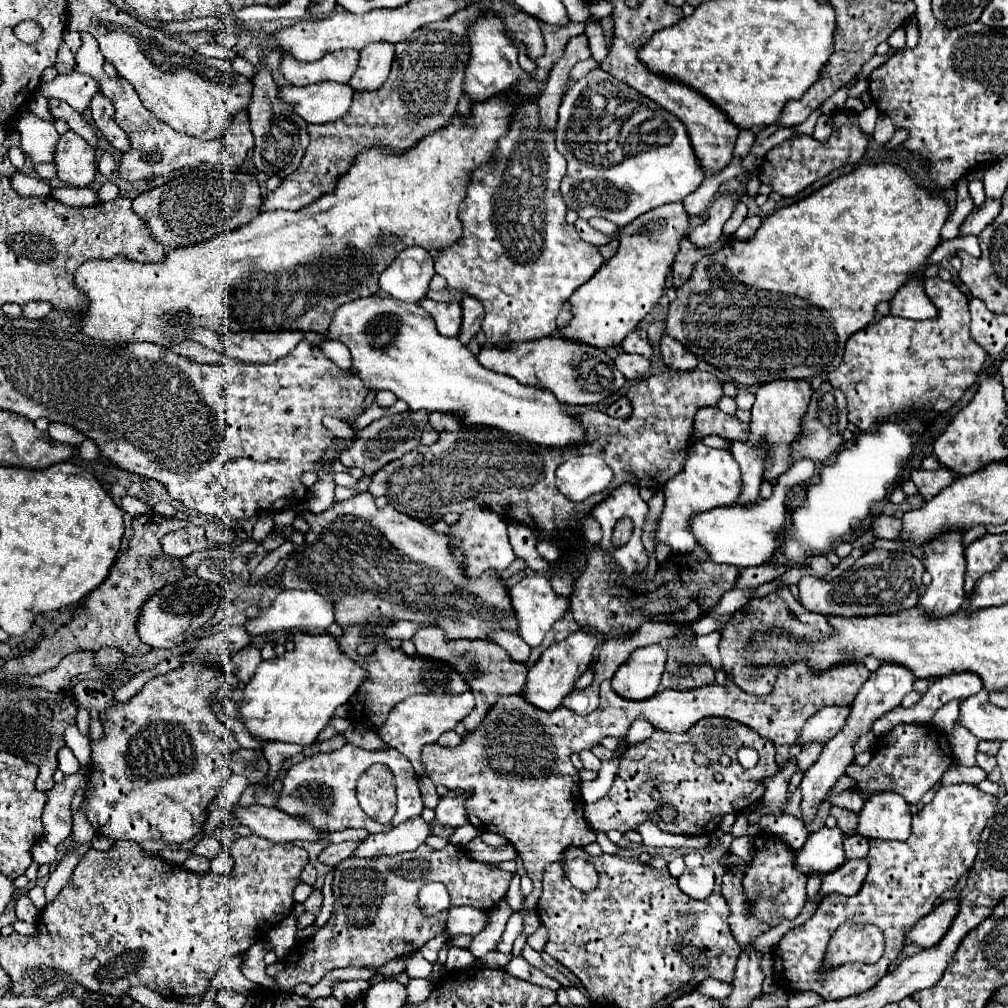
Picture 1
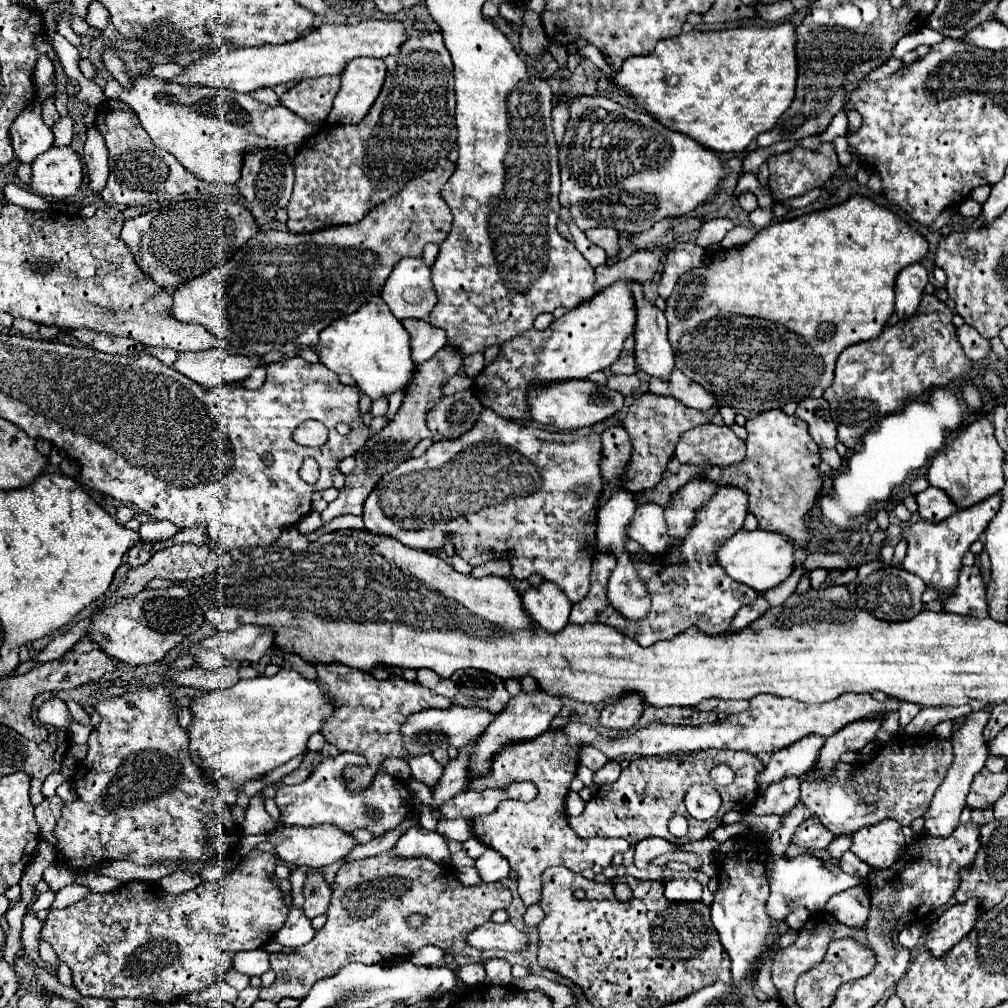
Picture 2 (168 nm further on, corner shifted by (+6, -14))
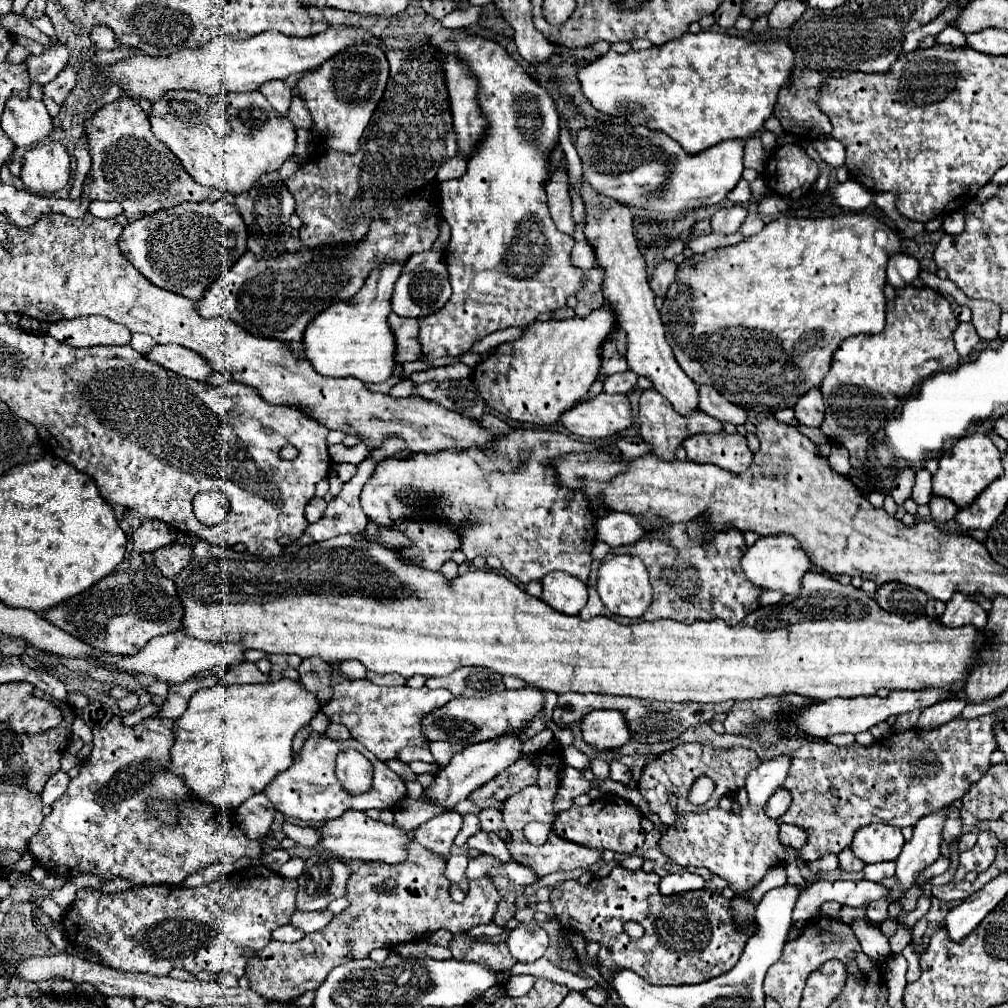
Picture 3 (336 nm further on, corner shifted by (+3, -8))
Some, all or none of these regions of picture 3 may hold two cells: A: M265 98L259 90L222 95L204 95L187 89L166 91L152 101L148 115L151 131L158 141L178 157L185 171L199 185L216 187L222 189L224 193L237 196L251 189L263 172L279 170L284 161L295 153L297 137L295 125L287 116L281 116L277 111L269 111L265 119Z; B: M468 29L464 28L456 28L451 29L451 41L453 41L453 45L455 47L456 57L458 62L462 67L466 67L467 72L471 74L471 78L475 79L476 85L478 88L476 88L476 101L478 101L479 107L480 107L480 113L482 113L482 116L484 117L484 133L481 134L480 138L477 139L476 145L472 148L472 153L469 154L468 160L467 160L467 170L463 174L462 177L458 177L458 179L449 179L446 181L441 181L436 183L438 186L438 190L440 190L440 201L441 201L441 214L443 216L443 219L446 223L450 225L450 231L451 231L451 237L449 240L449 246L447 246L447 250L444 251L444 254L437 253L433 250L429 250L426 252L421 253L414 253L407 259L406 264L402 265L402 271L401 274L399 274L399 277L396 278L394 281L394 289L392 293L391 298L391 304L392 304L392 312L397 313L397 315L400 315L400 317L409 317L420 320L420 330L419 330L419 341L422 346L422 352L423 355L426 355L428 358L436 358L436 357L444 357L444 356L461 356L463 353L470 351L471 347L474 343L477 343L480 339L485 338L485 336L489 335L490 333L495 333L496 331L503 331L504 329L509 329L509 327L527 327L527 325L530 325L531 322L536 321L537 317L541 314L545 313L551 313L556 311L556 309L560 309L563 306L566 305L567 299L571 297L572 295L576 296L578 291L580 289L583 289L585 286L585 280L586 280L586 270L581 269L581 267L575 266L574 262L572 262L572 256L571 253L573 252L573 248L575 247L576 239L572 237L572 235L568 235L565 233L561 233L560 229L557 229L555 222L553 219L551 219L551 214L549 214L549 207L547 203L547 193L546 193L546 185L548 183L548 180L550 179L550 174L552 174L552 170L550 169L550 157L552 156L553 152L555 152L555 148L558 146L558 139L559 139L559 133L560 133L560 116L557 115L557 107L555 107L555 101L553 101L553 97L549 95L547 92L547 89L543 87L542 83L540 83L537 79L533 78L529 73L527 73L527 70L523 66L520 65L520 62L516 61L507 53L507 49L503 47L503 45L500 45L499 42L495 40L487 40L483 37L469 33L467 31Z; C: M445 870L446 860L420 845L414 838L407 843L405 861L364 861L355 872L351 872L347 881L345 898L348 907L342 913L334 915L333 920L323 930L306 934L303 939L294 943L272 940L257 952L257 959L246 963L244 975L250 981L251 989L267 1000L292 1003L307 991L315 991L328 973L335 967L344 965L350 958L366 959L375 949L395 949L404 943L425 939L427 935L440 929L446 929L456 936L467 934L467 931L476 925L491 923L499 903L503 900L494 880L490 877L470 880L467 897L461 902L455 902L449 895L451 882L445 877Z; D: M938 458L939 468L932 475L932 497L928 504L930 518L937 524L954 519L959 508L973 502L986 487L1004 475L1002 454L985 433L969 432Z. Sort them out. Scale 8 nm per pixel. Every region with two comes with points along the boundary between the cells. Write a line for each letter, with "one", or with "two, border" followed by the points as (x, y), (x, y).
A: one
B: two, border (444, 254), (443, 263), (451, 288), (450, 297), (439, 310), (420, 320)
C: one
D: two, border (932, 494), (946, 496), (960, 507)

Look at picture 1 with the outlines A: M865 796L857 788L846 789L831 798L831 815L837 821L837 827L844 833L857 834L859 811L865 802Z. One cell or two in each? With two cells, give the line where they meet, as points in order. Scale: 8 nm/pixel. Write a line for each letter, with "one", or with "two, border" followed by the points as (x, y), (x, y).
A: two, border (832, 806), (836, 805), (847, 808), (858, 814)

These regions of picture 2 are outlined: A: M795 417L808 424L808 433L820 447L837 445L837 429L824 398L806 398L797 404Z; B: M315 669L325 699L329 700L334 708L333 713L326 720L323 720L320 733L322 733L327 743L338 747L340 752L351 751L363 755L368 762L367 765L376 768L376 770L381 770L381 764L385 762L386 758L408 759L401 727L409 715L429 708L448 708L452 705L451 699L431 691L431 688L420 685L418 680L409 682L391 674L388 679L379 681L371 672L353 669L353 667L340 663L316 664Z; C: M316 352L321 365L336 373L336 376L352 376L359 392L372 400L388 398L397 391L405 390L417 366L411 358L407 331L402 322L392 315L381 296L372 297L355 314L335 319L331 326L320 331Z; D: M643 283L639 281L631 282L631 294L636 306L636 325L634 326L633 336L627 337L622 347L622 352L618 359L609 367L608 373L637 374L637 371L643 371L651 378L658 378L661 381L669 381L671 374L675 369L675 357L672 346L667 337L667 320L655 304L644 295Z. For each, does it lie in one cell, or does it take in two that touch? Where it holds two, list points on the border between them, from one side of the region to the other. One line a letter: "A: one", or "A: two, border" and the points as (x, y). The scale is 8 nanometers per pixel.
A: one
B: one
C: one
D: two, border (633, 335), (633, 357), (637, 370)

